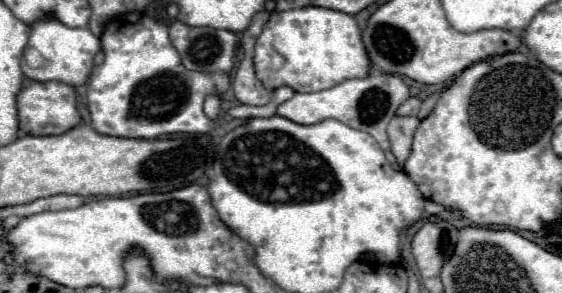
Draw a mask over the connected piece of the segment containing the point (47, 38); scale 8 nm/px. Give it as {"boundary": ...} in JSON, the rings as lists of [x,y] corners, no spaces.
{"boundary":[[[57,19],[37,21],[29,28],[28,44],[23,52],[21,68],[33,81],[63,81],[67,85],[85,85],[93,69],[93,57],[101,49],[101,41],[89,29],[71,29]]]}

